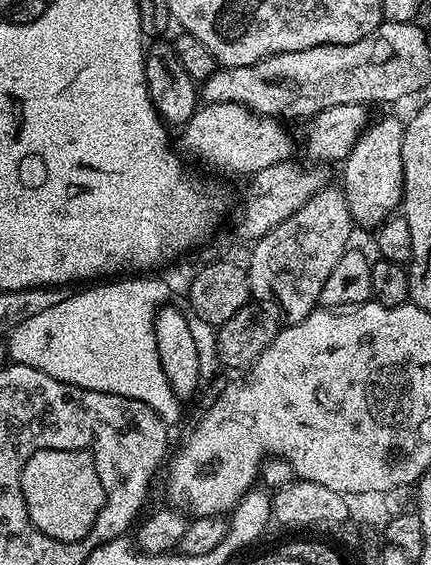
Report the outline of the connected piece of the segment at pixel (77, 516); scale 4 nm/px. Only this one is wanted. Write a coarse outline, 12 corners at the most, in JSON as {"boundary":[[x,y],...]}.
{"boundary":[[45,445],[17,469],[33,519],[77,539],[107,487],[97,453]]}

